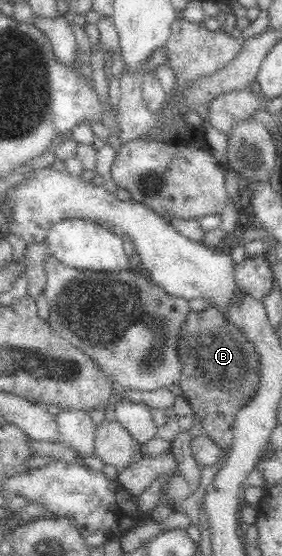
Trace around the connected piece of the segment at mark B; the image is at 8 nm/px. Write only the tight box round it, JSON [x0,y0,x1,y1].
[176,306,262,450]

